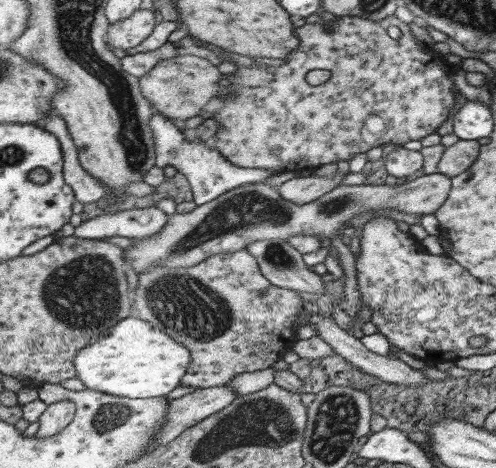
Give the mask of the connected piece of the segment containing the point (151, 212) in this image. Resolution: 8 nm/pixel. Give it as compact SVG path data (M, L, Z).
M157 206L103 213L79 225L74 235L91 240L111 236L153 238L164 232L169 217Z

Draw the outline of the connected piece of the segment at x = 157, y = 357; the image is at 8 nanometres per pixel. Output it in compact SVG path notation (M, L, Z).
M129 317L117 323L99 341L77 353L77 378L89 390L107 392L123 398L149 399L167 396L181 384L193 362L191 350L173 336L157 329L140 317Z

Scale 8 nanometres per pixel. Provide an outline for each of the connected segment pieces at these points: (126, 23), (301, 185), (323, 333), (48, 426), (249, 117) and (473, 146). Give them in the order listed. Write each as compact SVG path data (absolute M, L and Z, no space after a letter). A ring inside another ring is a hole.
M140 9L129 18L110 23L105 41L111 48L130 52L132 48L143 44L157 25L153 12Z
M335 172L331 176L319 177L310 174L306 177L295 177L285 181L279 186L281 196L289 203L298 206L307 205L318 200L326 192L339 186L345 172Z
M309 313L309 324L317 330L317 335L325 344L328 344L332 350L342 356L347 362L360 369L362 372L367 374L372 374L381 380L382 382L389 382L389 384L399 384L401 387L403 386L421 386L421 384L425 384L427 382L427 377L423 372L419 370L410 368L407 364L403 363L403 361L395 358L389 358L387 355L381 356L376 353L373 353L365 348L363 344L361 344L361 340L359 338L353 337L352 334L348 334L343 329L339 328L339 326L335 325L335 321L332 318L323 317L323 315L317 313Z
M62 400L51 404L45 413L39 416L39 426L35 438L51 439L66 430L75 421L76 408L71 401Z
M387 15L387 17L376 21L357 16L337 17L337 19L329 21L329 31L326 30L325 26L322 27L321 24L307 23L297 27L297 36L301 40L301 45L297 47L297 51L289 53L281 66L267 67L266 65L257 65L257 67L241 67L233 76L226 78L226 91L220 100L221 108L214 113L213 117L218 125L218 130L212 140L212 145L219 148L221 154L224 154L229 162L233 162L233 164L241 166L241 168L269 168L269 170L279 171L301 170L302 168L314 169L321 164L329 164L329 162L349 161L354 154L363 154L363 152L367 152L367 150L375 148L375 146L383 146L384 144L400 146L404 142L409 142L409 140L420 140L427 134L435 133L436 128L439 128L441 123L447 119L447 114L451 112L451 108L455 104L456 96L453 95L451 90L456 87L451 78L449 78L449 75L453 72L449 68L441 68L441 62L439 61L443 55L438 57L433 46L429 48L417 45L417 39L411 35L409 25L399 21L395 15ZM389 26L400 30L401 35L399 38L391 38L387 34ZM311 68L329 70L331 73L329 74L329 80L319 84L319 86L309 86L307 74L309 74Z
M457 139L455 144L446 146L442 149L442 153L437 162L435 172L441 173L449 178L457 176L466 168L471 166L471 163L479 154L480 145L475 140Z

